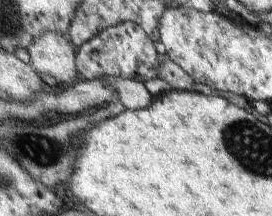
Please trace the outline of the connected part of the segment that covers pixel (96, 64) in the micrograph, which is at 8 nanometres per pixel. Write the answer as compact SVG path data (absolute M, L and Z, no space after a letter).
M128 21L110 27L99 34L93 41L79 49L78 69L83 79L96 80L107 76L130 77L146 83L160 78L160 53L154 39L138 23Z

